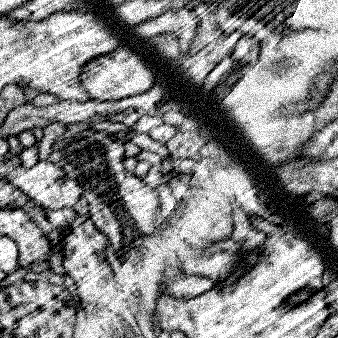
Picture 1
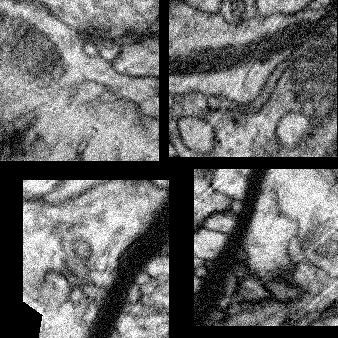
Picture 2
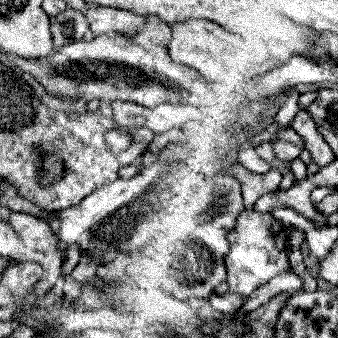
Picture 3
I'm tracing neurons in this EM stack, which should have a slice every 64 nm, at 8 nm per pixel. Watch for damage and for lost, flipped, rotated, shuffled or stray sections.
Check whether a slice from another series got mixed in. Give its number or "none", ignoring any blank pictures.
none

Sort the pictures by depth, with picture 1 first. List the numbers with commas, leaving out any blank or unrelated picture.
1, 2, 3

